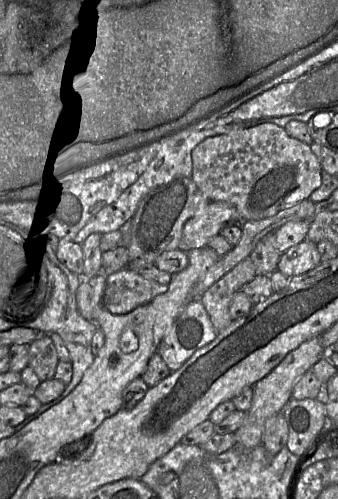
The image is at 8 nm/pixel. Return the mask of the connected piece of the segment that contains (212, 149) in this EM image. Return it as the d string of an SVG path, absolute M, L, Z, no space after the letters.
M271 122L234 130L227 134L208 137L192 151L191 178L211 202L233 205L242 222L273 216L306 200L322 183L322 167L309 145L291 137L285 129Z

